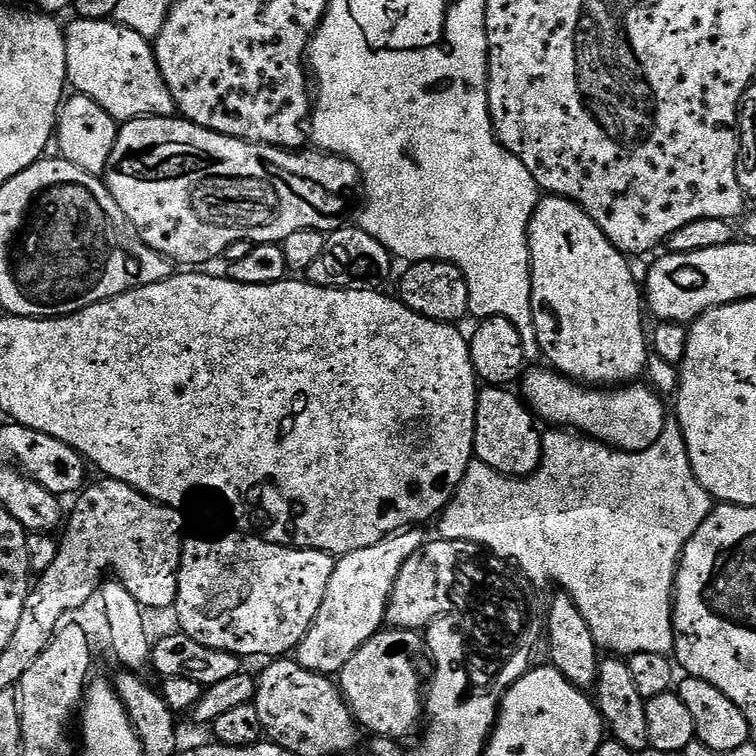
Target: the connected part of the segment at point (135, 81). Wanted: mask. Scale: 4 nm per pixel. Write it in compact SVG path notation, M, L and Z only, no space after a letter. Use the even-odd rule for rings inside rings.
M79 18L73 19L72 25L67 25L64 41L66 42L66 66L68 67L68 84L71 85L79 95L89 96L90 98L94 98L94 102L98 102L100 106L108 114L110 114L113 118L118 122L127 122L129 120L137 120L140 116L176 116L178 109L176 107L176 103L174 102L174 98L170 94L170 90L166 86L166 82L162 78L162 74L160 73L160 68L156 64L156 54L153 48L153 45L150 43L149 37L143 36L142 34L138 34L134 30L130 30L126 26L122 26L121 24L117 24L115 19L110 20L82 20Z

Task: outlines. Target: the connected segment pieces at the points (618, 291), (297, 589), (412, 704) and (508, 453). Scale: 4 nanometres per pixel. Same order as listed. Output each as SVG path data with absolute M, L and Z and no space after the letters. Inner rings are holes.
M545 195L540 203L536 205L534 214L530 218L528 227L528 249L532 255L532 317L534 318L534 330L536 331L536 341L540 347L540 356L561 376L567 376L568 379L577 381L585 386L624 386L629 382L636 382L641 379L644 367L650 360L650 340L644 336L644 316L646 317L646 308L642 303L642 288L636 285L636 276L632 273L629 257L617 250L598 230L598 226L584 212L580 205L575 204L573 200L567 200L565 196Z
M227 530L221 531L221 536L192 536L183 541L180 550L180 571L178 572L178 594L176 595L175 608L180 619L180 631L185 636L194 638L207 648L226 650L236 656L268 656L266 658L280 658L291 653L302 642L302 638L310 630L314 618L318 614L318 606L322 606L322 598L326 598L326 586L330 586L330 574L334 574L336 560L331 552L319 552L313 548L287 548L281 544L271 544L259 536L244 540L230 534Z
M381 630L375 632L338 673L339 690L353 718L365 733L405 738L416 727L421 727L426 700L422 688L420 692L420 672L416 669L420 652L422 656L419 631Z
M484 386L476 393L472 451L475 459L486 462L486 466L498 470L503 476L529 476L538 470L542 458L544 437L541 425L527 403L517 393L516 396L504 386Z

